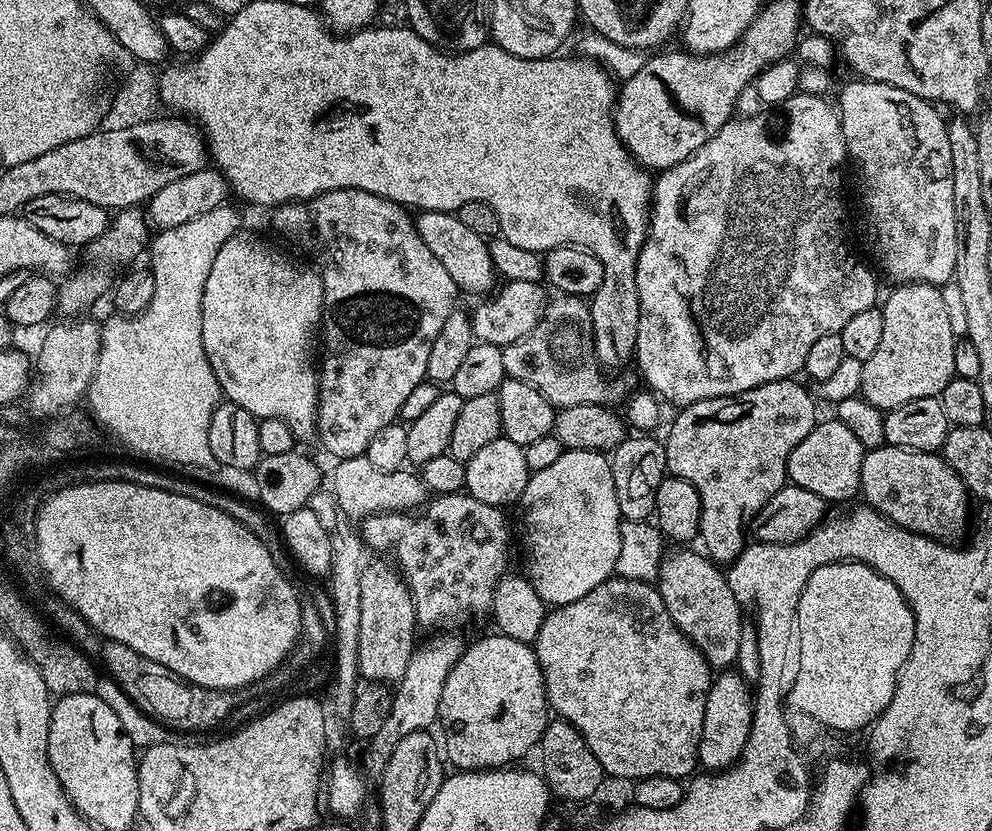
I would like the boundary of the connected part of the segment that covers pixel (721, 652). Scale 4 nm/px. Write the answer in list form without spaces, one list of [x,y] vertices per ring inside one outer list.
[[[669,551],[660,562],[658,591],[666,610],[678,630],[706,658],[709,668],[728,670],[738,658],[738,642],[742,638],[745,619],[740,617],[742,605],[730,590],[727,575],[703,551]]]

